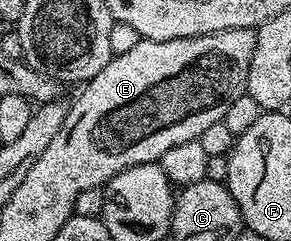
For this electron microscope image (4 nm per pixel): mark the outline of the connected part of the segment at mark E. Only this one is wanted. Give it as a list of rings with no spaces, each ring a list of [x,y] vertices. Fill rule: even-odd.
[[[233,28],[164,42],[140,40],[129,52],[112,56],[105,68],[101,68],[101,72],[97,72],[97,76],[90,78],[80,89],[83,91],[79,99],[68,105],[61,132],[57,132],[53,144],[45,148],[44,159],[50,162],[51,158],[56,172],[63,178],[52,184],[51,194],[35,194],[31,184],[24,184],[18,192],[18,197],[23,198],[24,208],[35,218],[45,217],[47,210],[51,209],[60,210],[63,216],[70,215],[80,190],[102,187],[127,166],[158,163],[159,158],[173,148],[173,144],[198,140],[209,124],[223,121],[229,104],[233,104],[233,100],[246,91],[249,60],[253,60],[254,47],[254,29]]]

